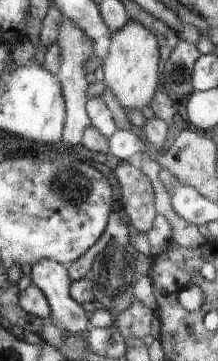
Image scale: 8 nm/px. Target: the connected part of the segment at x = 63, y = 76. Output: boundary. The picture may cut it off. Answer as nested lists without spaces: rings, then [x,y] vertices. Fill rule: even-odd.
[[[64,16],[57,42],[61,50],[61,61],[59,71],[55,75],[56,80],[60,81],[60,88],[63,89],[64,104],[67,104],[66,130],[64,131],[62,142],[67,145],[78,146],[82,142],[84,130],[91,124],[85,107],[88,100],[86,97],[86,89],[89,85],[86,81],[87,72],[84,65],[93,55],[93,46],[80,28]]]

